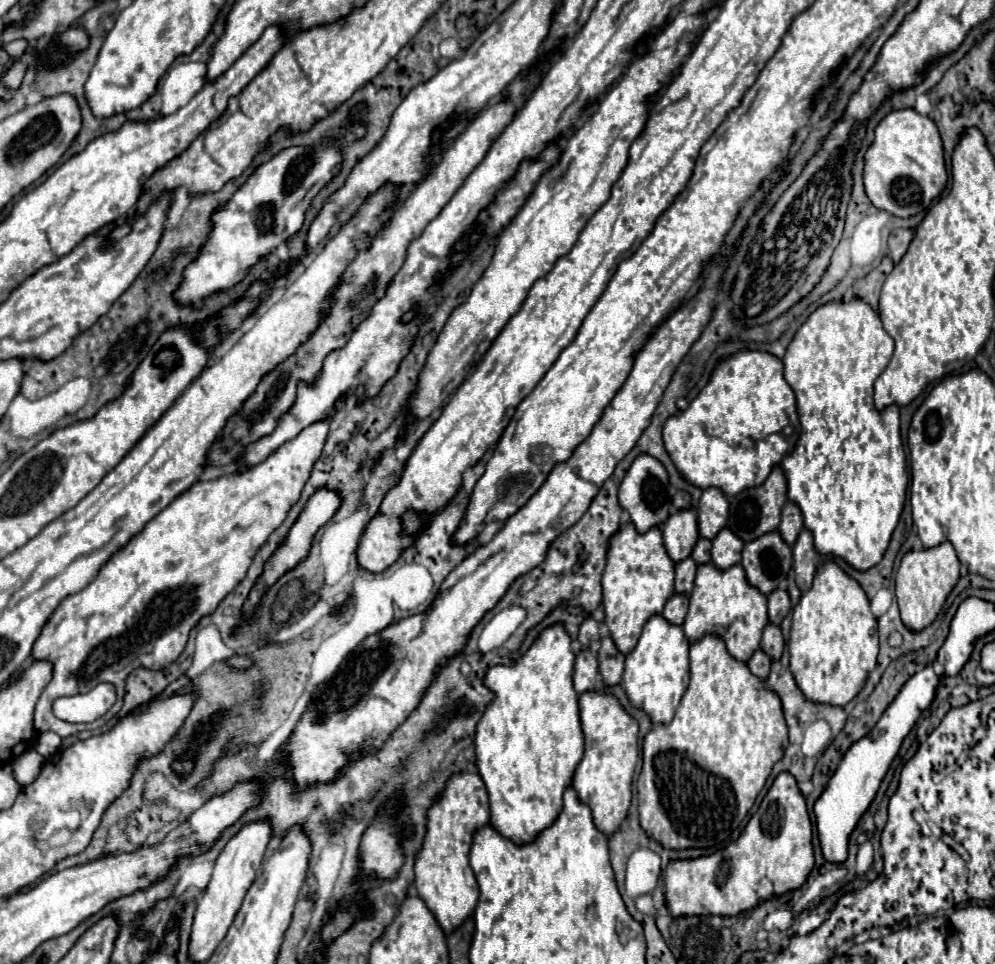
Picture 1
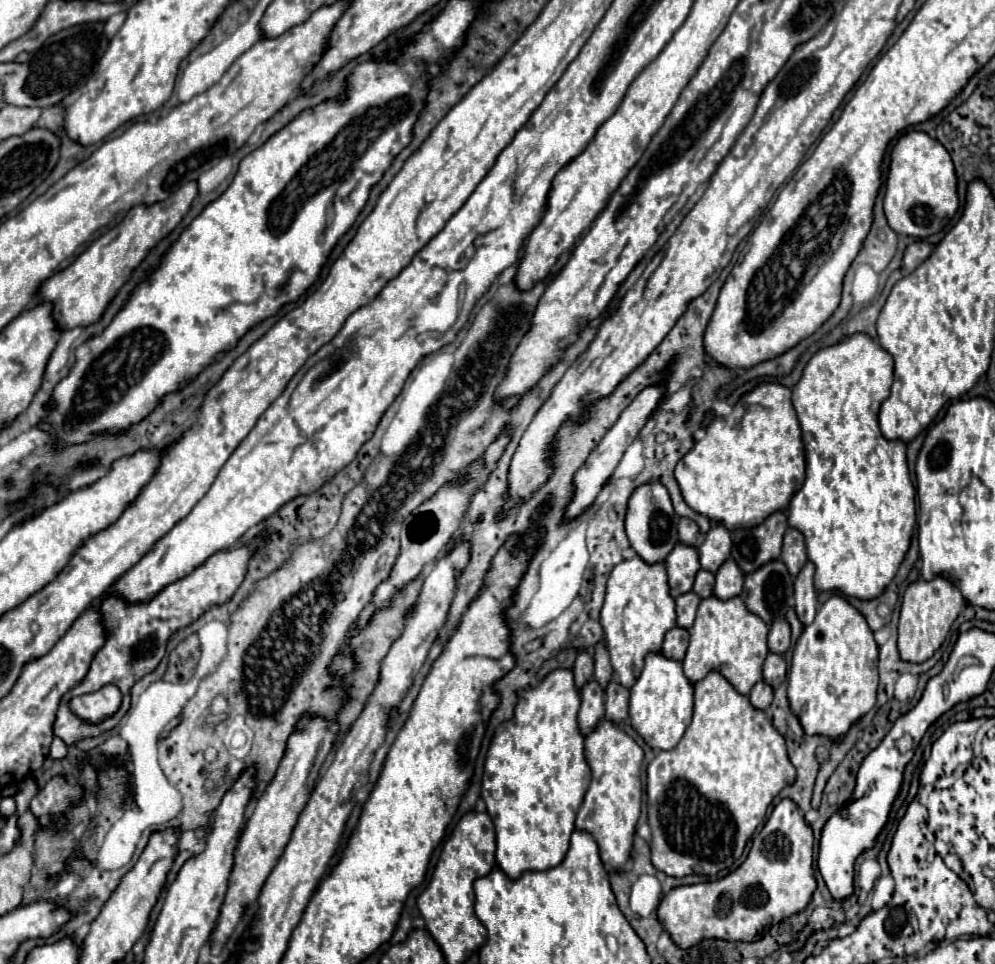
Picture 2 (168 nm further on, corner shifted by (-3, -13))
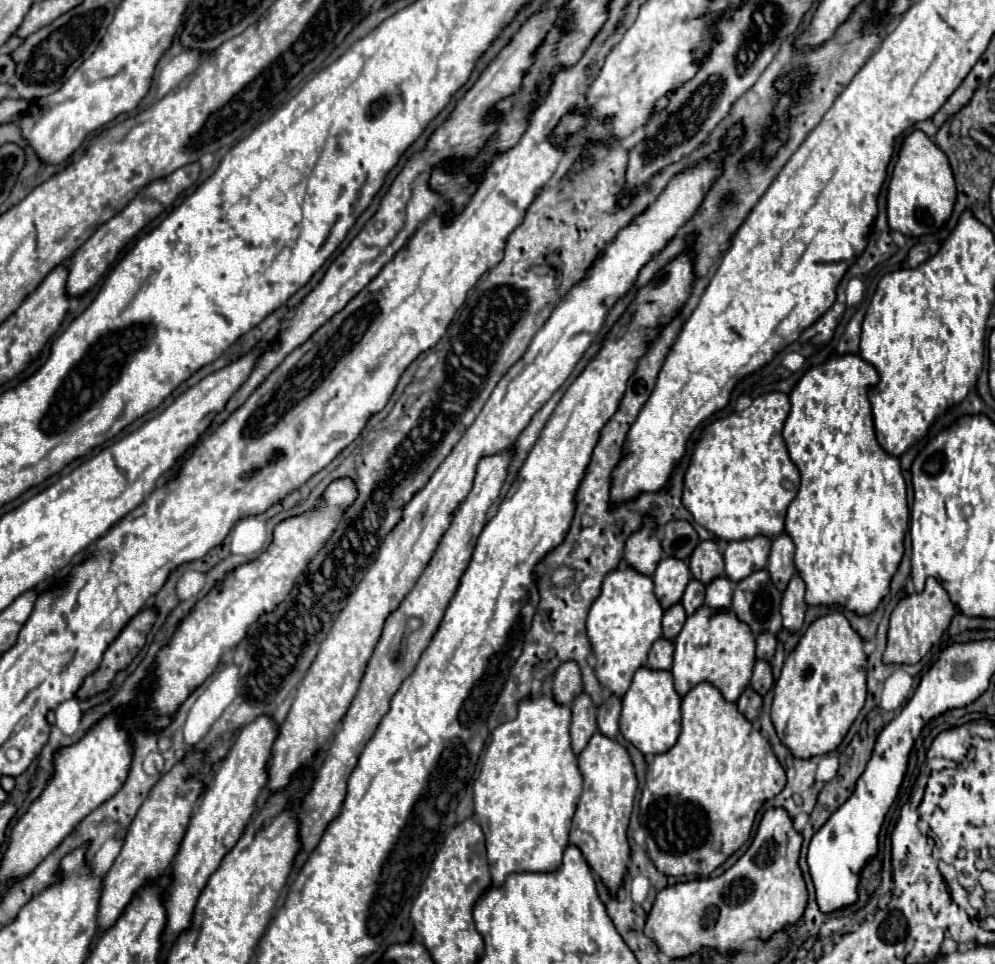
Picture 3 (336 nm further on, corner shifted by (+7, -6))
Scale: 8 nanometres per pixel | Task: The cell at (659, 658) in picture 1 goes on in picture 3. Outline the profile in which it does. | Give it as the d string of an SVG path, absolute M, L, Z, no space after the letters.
M639 667L633 675L631 687L623 695L623 711L619 719L619 731L631 741L643 755L665 753L675 745L681 731L681 697L673 687L673 675L669 671L653 671Z

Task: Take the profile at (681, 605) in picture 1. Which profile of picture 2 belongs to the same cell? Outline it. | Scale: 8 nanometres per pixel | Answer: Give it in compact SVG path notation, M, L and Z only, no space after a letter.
M673 628L665 634L665 642L663 642L663 648L661 648L661 654L669 660L677 660L677 662L683 662L685 658L685 652L687 652L687 646L689 646L689 632L685 628Z

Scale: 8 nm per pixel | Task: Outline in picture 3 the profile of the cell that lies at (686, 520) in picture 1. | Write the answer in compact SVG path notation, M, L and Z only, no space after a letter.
M661 559L655 573L651 575L655 583L655 595L663 609L681 601L681 595L691 579L691 571L685 559Z

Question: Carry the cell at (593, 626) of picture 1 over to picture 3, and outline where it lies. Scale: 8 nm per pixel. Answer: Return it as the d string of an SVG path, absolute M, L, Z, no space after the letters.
M565 661L553 675L553 697L559 703L569 705L583 691L581 671L575 661Z

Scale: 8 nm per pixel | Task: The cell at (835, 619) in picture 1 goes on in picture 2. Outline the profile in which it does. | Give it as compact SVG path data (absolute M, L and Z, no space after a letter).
M831 596L817 610L815 622L797 640L787 682L789 708L805 734L841 740L875 706L875 692L877 644L873 632L845 598Z

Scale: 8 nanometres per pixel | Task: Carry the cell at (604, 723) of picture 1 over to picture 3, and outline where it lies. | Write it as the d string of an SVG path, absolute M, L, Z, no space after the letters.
M597 731L589 739L587 747L579 753L579 771L583 775L583 793L573 815L569 843L581 849L589 867L615 895L629 863L627 825L637 793L635 769L627 749L615 739L609 739Z

